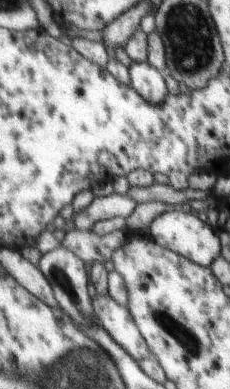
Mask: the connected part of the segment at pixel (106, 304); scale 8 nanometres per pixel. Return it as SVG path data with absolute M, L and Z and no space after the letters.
M94 293L95 314L106 330L139 362L154 356L129 307L120 304L110 293Z

